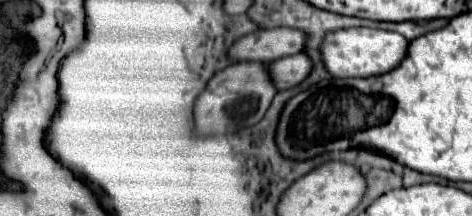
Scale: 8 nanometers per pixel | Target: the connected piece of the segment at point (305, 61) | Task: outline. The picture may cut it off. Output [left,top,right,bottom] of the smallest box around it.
[270,52,312,90]

